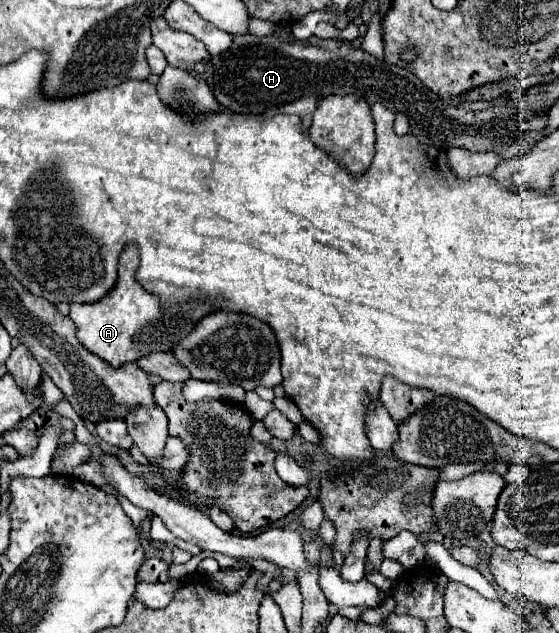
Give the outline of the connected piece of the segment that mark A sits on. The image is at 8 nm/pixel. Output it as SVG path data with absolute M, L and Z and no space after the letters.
M128 245L120 255L118 283L112 289L112 297L104 297L94 305L70 305L70 319L76 323L78 341L112 367L122 367L124 363L136 361L136 357L148 355L152 351L170 351L172 345L182 339L182 335L192 331L192 325L198 323L200 317L212 313L212 307L196 301L162 309L158 299L134 281L136 267L138 251L134 245Z

